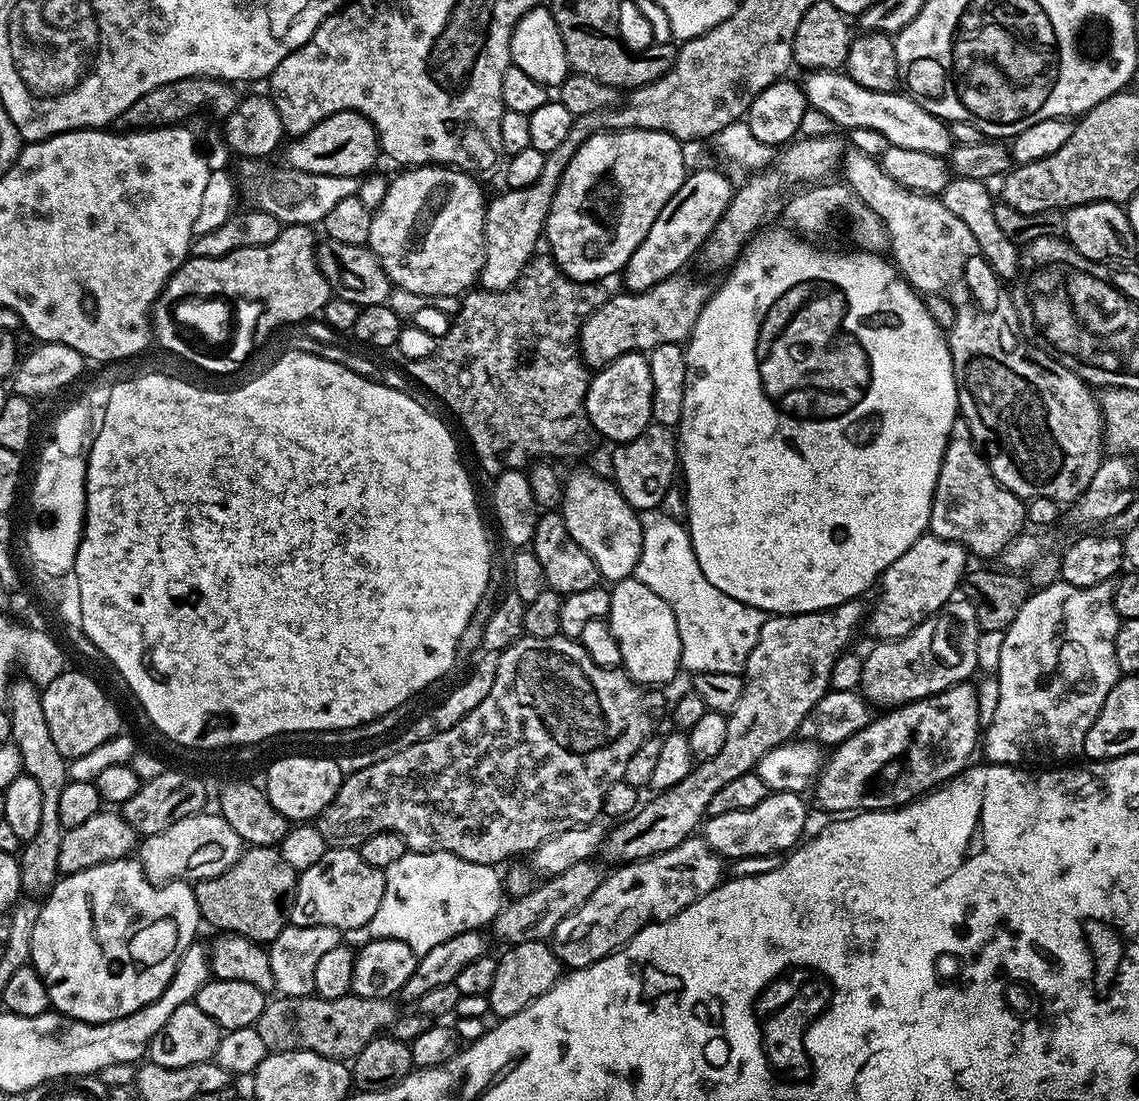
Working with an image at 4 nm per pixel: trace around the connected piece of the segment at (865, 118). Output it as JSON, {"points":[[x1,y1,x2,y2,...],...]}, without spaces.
{"points":[[809,71,802,83,802,91,809,105,816,108,828,120,841,124,844,130,866,127,867,130,878,130,889,145,905,150,916,150,921,153,947,157,954,143,952,129,945,121,930,114,918,102,909,96,907,91,866,90,866,86,858,86,854,78,843,71,830,72]]}

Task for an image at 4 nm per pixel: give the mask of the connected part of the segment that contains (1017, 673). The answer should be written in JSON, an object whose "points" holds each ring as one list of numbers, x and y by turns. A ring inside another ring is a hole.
{"points":[[1063,582,1055,584,1046,584,1037,587,1029,595,1028,600,1018,610,1018,618,1010,622,1010,626,1004,629,1000,640,1000,657,996,664,1000,667,998,679,1000,689,998,690,998,707,994,710,994,718,991,724,983,725,982,728,982,752,984,748,983,759,990,764,1014,764,1017,766,1056,766,1061,762,1068,762,1071,756,1080,756,1084,750,1084,739,1094,726,1094,718,1098,718,1098,710,1102,710,1102,702,1106,702,1106,694,1120,679,1122,673,1118,662,1116,661,1116,639,1118,630,1121,626,1120,616,1114,610,1114,598,1112,597,1113,585,1111,583,1099,584,1098,586,1086,586,1085,588,1075,588]]}

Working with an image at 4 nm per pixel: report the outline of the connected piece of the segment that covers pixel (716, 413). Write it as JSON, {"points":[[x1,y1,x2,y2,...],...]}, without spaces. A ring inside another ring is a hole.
{"points":[[787,227,767,228,758,231,752,237,750,243,740,253,740,257,736,259,735,264,727,269,728,277,721,282,717,292,715,289,709,295,706,306,702,310,702,314,698,314,698,322,686,341,684,353,686,354,686,382,688,385,686,386,686,402,682,402,682,418,678,425,678,460,682,465,682,484,687,491,688,499,686,527,692,539,694,554,698,558,698,566,702,566,702,574,706,574,706,578,710,578,710,582,714,582,714,586,718,586,718,590,722,590,722,594,730,594,730,598,738,598,738,602,742,602,746,606,754,606,773,616,793,616,794,614,821,612,827,608,836,608,848,600,863,597,865,595,863,592,871,584,873,587,884,575,884,571,894,562,898,562,898,558,902,558,902,554,906,554,906,550,910,550,910,546,914,546,914,542,918,542,918,538,929,531,928,519,932,509,932,499,936,493,942,458,946,454,948,440,952,437,952,427,960,412,960,389,956,387,952,352,948,348,945,329,940,328,938,322,934,322,921,293,901,276,899,268,891,259,874,252,859,250,827,252,824,248,816,248,820,246,815,243,793,234]]}

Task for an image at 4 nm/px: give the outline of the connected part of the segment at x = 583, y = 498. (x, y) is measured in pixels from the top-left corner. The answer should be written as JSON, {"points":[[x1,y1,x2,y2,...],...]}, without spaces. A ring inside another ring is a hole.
{"points":[[588,470,576,471,563,485,560,513,570,536,590,554,605,581,616,583,635,573,642,546,639,513,622,498,613,481]]}

